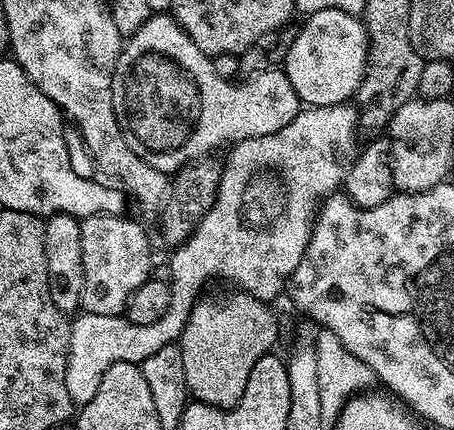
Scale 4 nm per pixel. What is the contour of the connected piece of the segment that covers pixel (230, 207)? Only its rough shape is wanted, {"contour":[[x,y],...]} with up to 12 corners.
{"contour":[[306,106],[239,140],[194,233],[170,309],[71,323],[66,385],[181,337],[209,280],[274,302],[343,187],[360,112]]}

